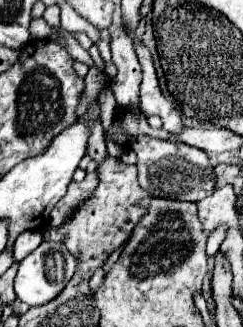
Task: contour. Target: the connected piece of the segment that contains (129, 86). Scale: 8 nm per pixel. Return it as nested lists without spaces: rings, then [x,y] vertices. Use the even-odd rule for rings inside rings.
[[[122,26],[112,30],[112,62],[118,68],[116,84],[112,84],[112,92],[116,96],[116,102],[122,108],[138,108],[138,88],[142,80],[142,70],[132,46],[132,38],[128,32],[124,32]]]

